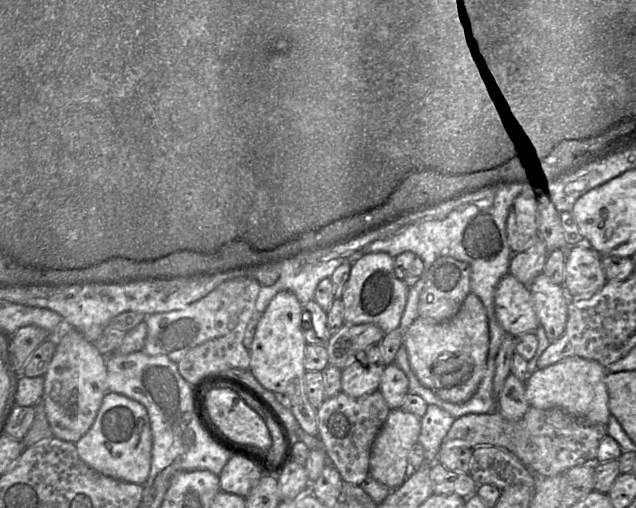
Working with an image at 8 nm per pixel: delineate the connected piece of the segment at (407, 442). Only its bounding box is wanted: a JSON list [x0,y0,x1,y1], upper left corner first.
[369,408,421,490]

